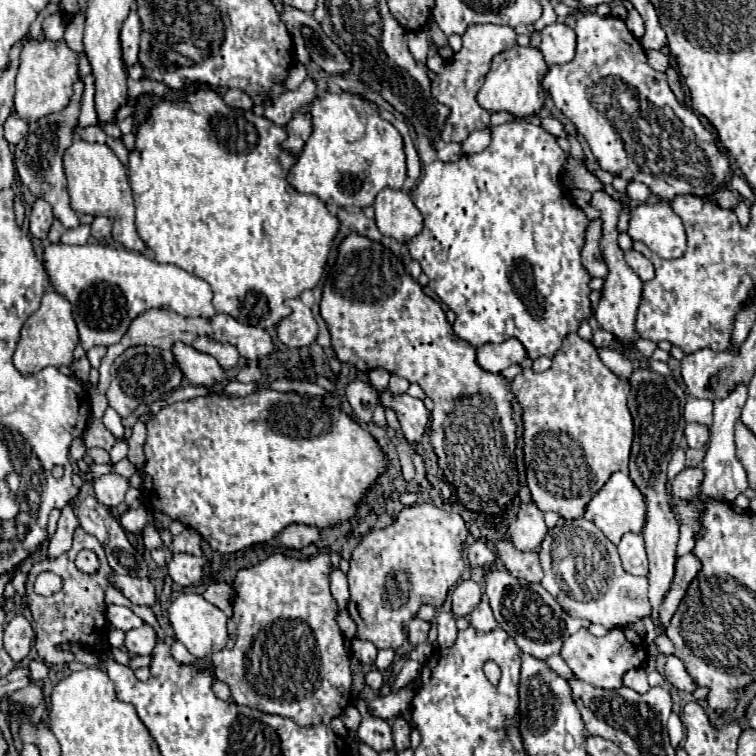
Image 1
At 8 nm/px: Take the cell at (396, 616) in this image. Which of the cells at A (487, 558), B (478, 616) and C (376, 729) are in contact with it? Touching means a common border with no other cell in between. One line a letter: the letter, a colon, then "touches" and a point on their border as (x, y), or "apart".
A: touches (464, 554)
B: apart
C: apart

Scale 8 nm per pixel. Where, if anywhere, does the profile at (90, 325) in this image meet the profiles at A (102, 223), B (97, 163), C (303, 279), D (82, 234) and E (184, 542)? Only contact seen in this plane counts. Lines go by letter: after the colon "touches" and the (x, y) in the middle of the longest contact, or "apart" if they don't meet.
A: touches (99, 241)
B: touches (129, 249)
C: touches (191, 274)
D: touches (74, 244)
E: apart

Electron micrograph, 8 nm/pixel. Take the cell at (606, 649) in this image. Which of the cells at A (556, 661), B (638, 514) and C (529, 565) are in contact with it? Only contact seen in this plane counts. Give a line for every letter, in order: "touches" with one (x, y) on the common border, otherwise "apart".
A: touches (567, 664)
B: apart
C: apart

